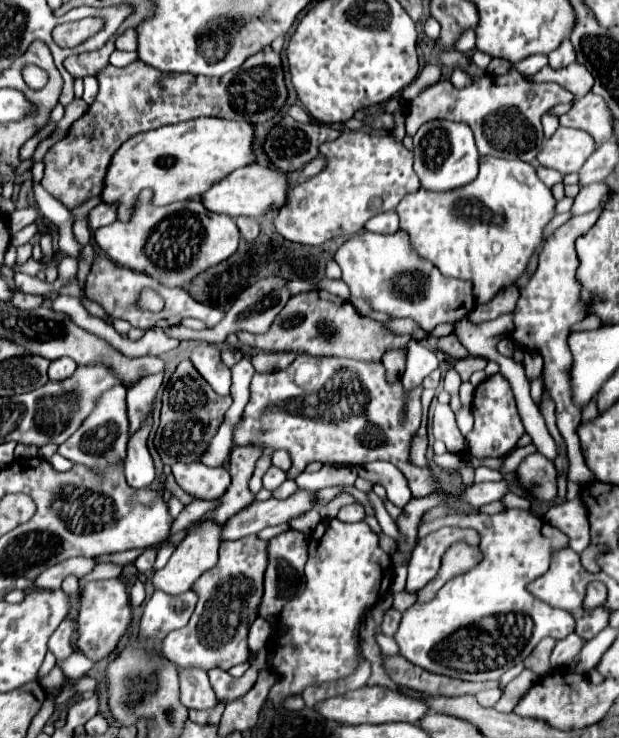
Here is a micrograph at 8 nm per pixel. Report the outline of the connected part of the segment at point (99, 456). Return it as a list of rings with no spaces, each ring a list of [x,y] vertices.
[[[114,385],[112,389],[104,391],[94,411],[84,419],[84,423],[78,427],[78,431],[60,445],[60,455],[68,457],[74,463],[90,465],[96,469],[104,469],[110,463],[118,463],[126,457],[126,443],[128,443],[128,417],[126,417],[126,387]]]

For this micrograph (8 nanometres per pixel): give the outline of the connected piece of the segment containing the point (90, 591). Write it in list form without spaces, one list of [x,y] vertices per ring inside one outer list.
[[[100,579],[88,581],[80,591],[80,637],[78,647],[86,647],[84,653],[90,659],[104,659],[116,651],[120,641],[126,637],[132,625],[132,607],[130,607],[130,593],[122,579]]]

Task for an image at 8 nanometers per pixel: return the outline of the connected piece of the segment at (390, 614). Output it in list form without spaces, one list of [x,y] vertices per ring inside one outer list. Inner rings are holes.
[[[394,607],[388,609],[386,615],[384,615],[384,619],[382,619],[382,625],[380,625],[380,627],[382,627],[382,633],[388,635],[388,637],[392,637],[392,635],[396,633],[396,629],[398,629],[398,621],[400,621],[400,617],[402,617],[400,611],[396,611]]]

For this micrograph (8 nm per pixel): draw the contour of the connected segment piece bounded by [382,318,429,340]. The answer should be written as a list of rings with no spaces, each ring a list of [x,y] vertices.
[[[390,319],[390,321],[384,321],[382,325],[384,325],[388,331],[396,333],[396,335],[410,334],[413,338],[418,340],[427,338],[429,336],[429,333],[426,333],[426,331],[420,328],[419,325],[411,319]]]

